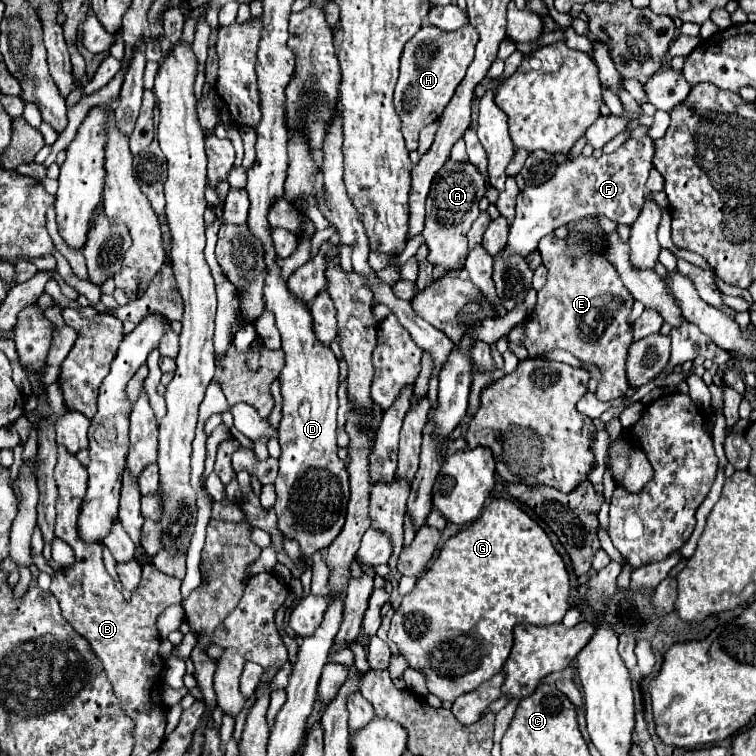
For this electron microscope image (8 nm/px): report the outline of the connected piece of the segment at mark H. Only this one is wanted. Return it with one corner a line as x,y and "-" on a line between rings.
430,24
430,26
420,28
406,42
402,58
400,58
400,78
398,78
396,92
394,92
394,106
396,106
396,112
398,112
400,120
402,120
402,134
404,134
408,152
412,152
412,150
418,148
418,132
426,124
436,122
438,116
442,114
442,110
446,108
446,104
450,102
450,98
454,96
456,86
462,82
462,78
466,74
466,68
468,68
468,64
474,58
476,42
478,42
478,30
474,30
470,24
466,24
466,26
462,26
460,30
454,30
454,32
444,32
444,30
440,30
440,28
436,28
436,26

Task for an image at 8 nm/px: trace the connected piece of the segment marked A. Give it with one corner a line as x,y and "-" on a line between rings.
448,160
440,170
438,176
434,176
434,184
430,188
428,200
426,200
426,228
422,236
426,238
426,246
430,250
428,262
434,266
440,266
440,270
456,270
462,266
462,258
466,256
466,234
472,226
472,222
478,218
478,202
482,200
486,192
486,182
480,170
472,164
454,164

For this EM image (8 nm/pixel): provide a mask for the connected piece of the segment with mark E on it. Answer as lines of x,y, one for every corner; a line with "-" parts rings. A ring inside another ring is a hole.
554,234
544,236
538,242
538,252
542,256
542,264
548,268
548,280
542,286
542,290
538,292
538,302
536,302
534,310
524,320
526,334
522,338
522,346
528,350
528,358
540,358
554,348
562,348
562,350
568,350
570,354
574,354
578,360
598,366
598,370
602,372
602,380
598,382
596,398
602,402
610,402
614,398
620,398
628,390
624,364
626,364
628,346
632,344
632,326
628,324
628,314
632,310
634,298
630,296
630,292
626,290
622,280
618,280
616,268
604,256
598,256
598,254
588,256
586,254
586,256
580,256
574,260
574,258
568,258
564,254
564,250
566,250
566,242
556,238

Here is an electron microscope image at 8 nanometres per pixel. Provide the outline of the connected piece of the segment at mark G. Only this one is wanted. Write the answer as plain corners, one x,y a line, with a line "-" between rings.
496,498
490,502
490,506
482,512
482,516
468,528
460,530
456,536
452,536
452,540
446,540
446,544
442,546
438,558
434,560
434,566
430,570
426,570
414,590
404,596
402,604
394,610
394,616
392,616
392,624
390,624
390,630
388,630
388,638
398,646
398,652
406,658
408,666
422,672
424,678
426,678
426,686
428,686
428,692
438,696
442,702
454,702
458,696
466,694
466,692
472,692
474,688
478,688
484,680
492,678
494,674
498,674
506,662
506,658
510,656
510,650
512,650
512,628
520,622
530,622
534,626
548,626
548,624
556,624
556,622
562,622
566,610
568,610
568,596
570,596
570,580
568,580
568,572
564,568
564,562
560,558
560,554
554,550
550,538
546,536
546,532
528,516
524,514
512,500
506,500
506,498

